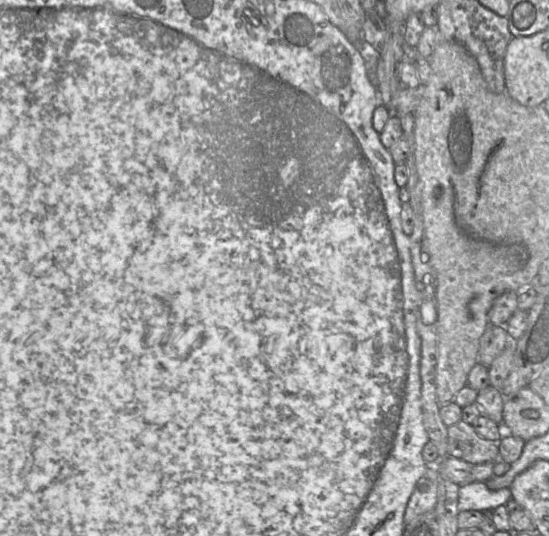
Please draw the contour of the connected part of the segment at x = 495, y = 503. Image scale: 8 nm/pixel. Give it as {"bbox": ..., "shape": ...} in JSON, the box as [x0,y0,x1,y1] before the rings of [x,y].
{"bbox":[458,482,512,512],"shape":[[[472,482],[461,485],[458,493],[458,510],[492,512],[495,508],[512,499],[509,488],[490,490],[485,482]]]}

